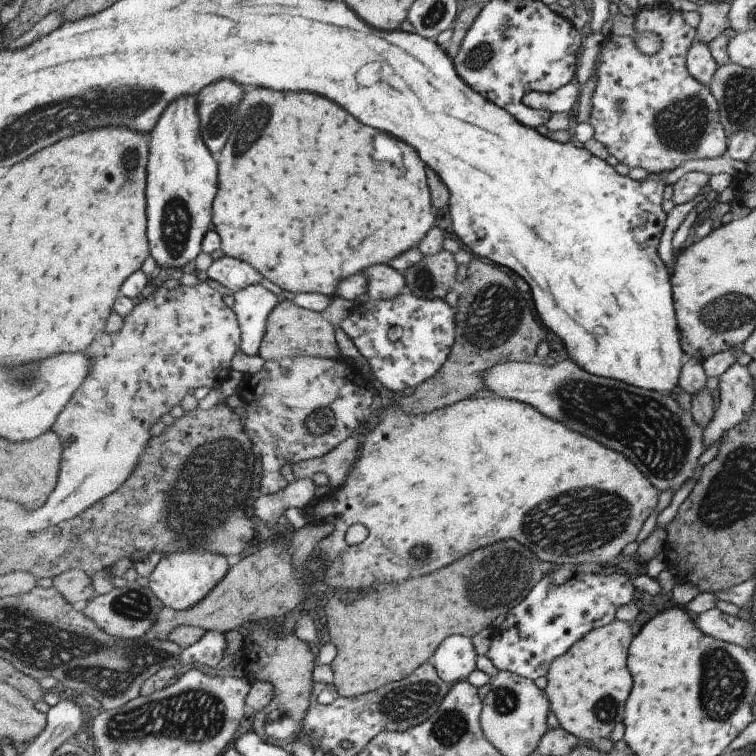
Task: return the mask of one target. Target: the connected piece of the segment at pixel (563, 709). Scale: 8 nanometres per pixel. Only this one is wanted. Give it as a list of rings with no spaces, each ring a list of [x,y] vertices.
[[[616,620],[592,630],[552,664],[545,692],[552,704],[552,714],[569,734],[597,742],[607,738],[625,720],[626,704],[633,690],[628,656],[635,636],[629,622]]]

